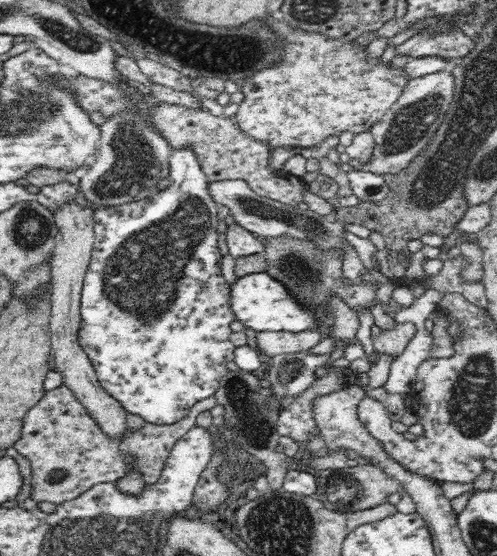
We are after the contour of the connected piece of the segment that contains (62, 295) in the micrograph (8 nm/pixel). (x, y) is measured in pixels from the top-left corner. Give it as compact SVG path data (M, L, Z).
M75 199L63 202L55 212L55 246L50 265L51 306L49 332L53 362L61 375L62 385L66 386L75 400L87 411L95 425L105 437L113 443L123 441L128 432L127 415L121 403L101 386L90 358L83 352L77 340L80 321L80 294L83 286L84 272L91 260L94 243L95 213L97 210L77 204Z

